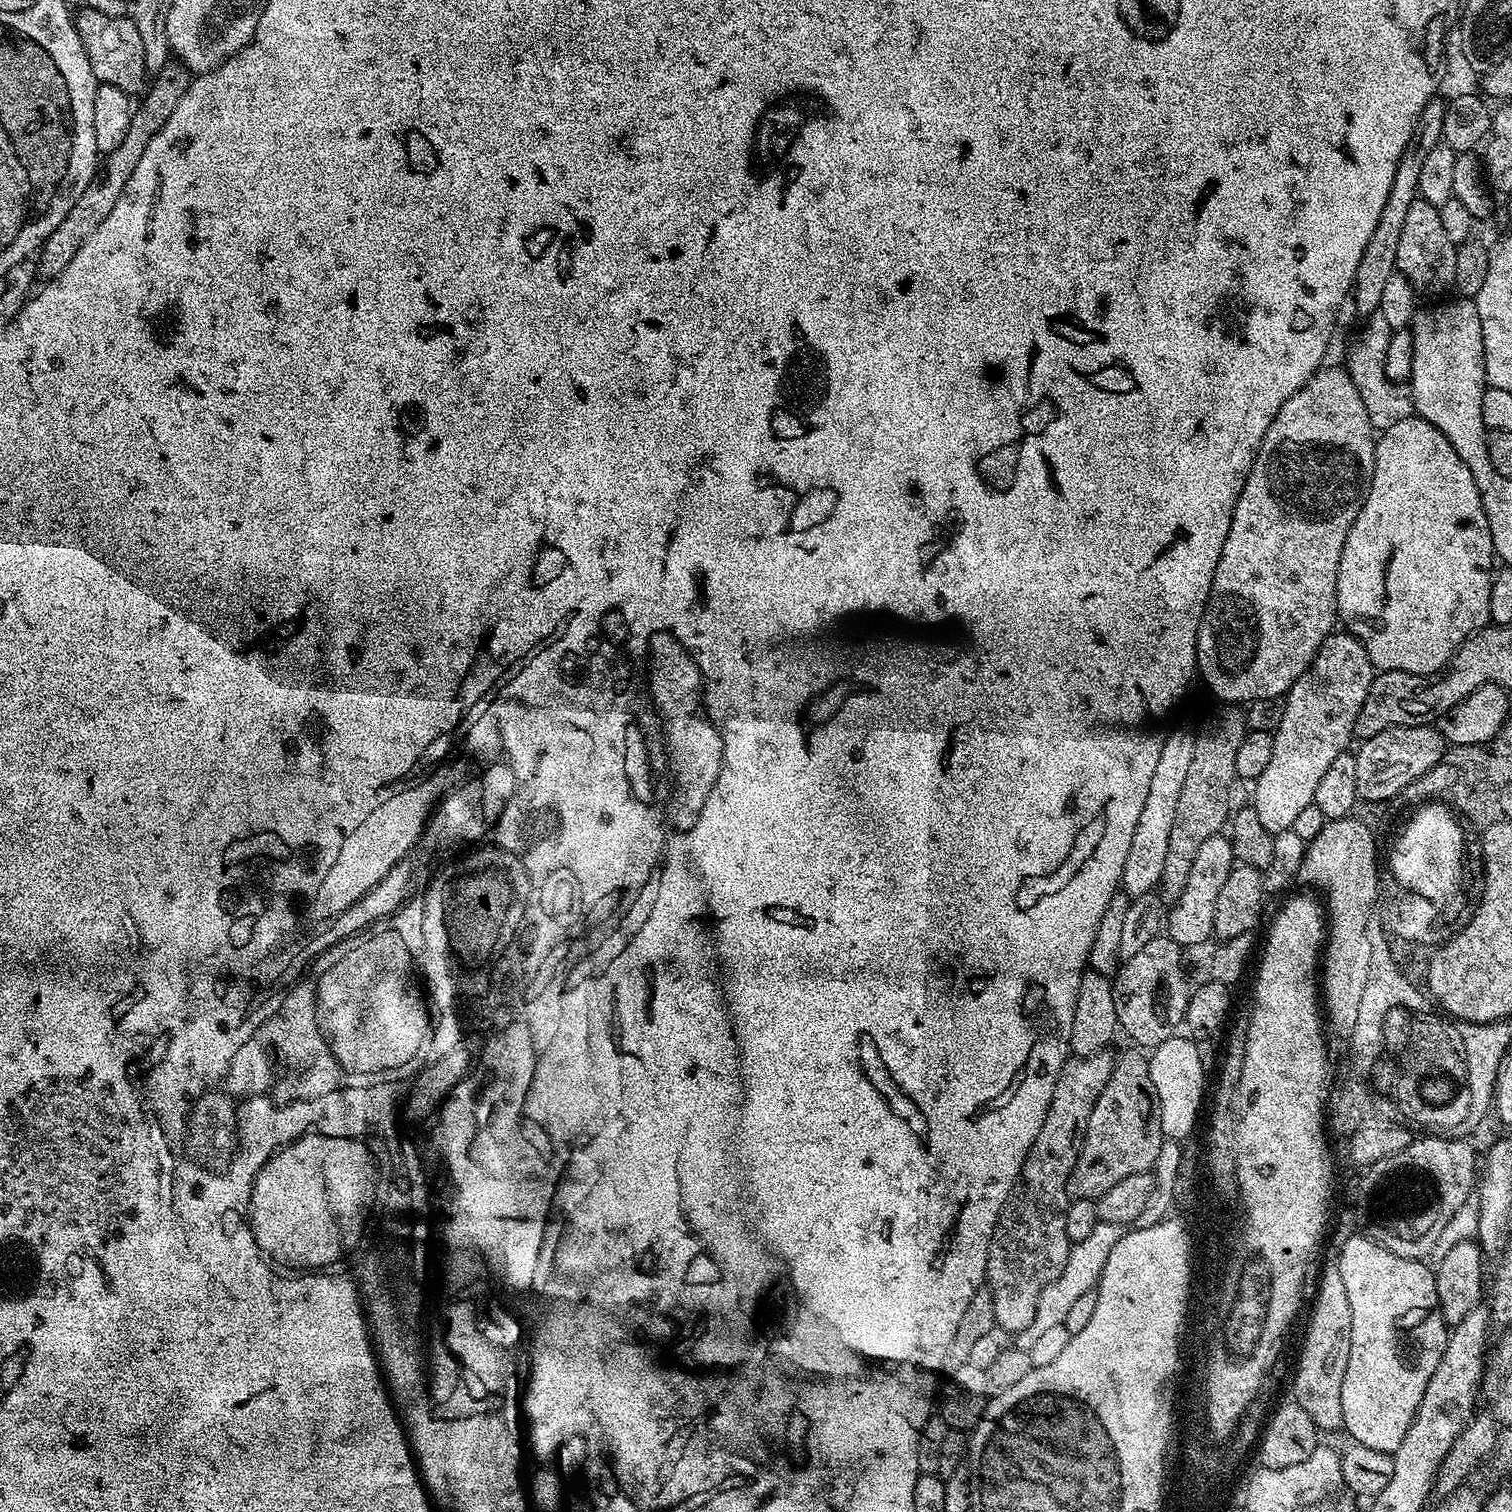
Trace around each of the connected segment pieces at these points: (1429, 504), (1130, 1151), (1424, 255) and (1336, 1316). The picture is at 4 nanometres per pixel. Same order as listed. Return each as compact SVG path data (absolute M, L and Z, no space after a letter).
M1415 414L1395 423L1390 429L1379 433L1376 441L1376 465L1372 475L1372 484L1368 487L1368 497L1364 499L1362 510L1358 510L1358 518L1354 518L1354 526L1350 526L1350 534L1346 534L1346 546L1342 546L1342 562L1338 562L1338 594L1336 595L1336 611L1341 625L1366 650L1373 669L1380 672L1405 672L1430 676L1439 672L1447 664L1448 659L1456 653L1456 648L1480 629L1489 627L1490 590L1494 575L1494 553L1490 526L1486 522L1486 510L1482 506L1482 498L1478 486L1474 482L1474 474L1466 467L1466 462L1458 458L1458 450L1450 446L1450 442L1430 422L1426 422Z
M1132 1051L1136 1052L1124 1052L1118 1056L1110 1082L1102 1086L1102 1094L1098 1094L1098 1102L1094 1102L1094 1110L1090 1110L1078 1162L1068 1179L1069 1197L1095 1201L1106 1194L1110 1186L1122 1182L1122 1178L1153 1171L1166 1139L1148 1069L1149 1057L1143 1051Z
M1418 198L1406 213L1406 222L1402 226L1396 271L1404 273L1412 281L1417 293L1444 292L1447 288L1451 289L1456 282L1457 247L1457 244L1450 242L1450 238L1446 238L1439 208Z
M1325 1263L1324 1284L1320 1292L1319 1303L1316 1306L1316 1316L1312 1324L1312 1333L1308 1338L1307 1352L1304 1352L1303 1368L1300 1368L1299 1388L1300 1401L1303 1401L1302 1410L1310 1414L1317 1429L1339 1429L1344 1423L1342 1418L1342 1378L1346 1374L1346 1362L1350 1358L1350 1297L1346 1295L1346 1286L1342 1283L1339 1263Z

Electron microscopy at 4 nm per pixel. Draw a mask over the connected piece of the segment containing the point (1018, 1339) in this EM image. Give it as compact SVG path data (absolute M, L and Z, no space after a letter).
M1097 1223L1087 1238L1082 1238L1082 1242L1072 1244L1068 1249L1066 1258L1066 1270L1042 1290L1042 1298L1038 1298L1038 1310L1034 1314L1034 1322L1026 1326L1026 1330L1015 1333L1014 1344L1017 1348L1029 1349L1034 1346L1034 1342L1046 1330L1051 1330L1053 1326L1063 1324L1066 1314L1072 1309L1072 1305L1077 1298L1082 1298L1082 1294L1093 1291L1100 1283L1100 1275L1106 1266L1106 1258L1110 1258L1110 1250L1120 1240L1122 1235L1121 1225Z

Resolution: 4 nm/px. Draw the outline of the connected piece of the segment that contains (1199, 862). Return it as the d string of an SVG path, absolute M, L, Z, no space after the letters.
M1227 835L1211 836L1202 842L1198 855L1194 857L1194 866L1190 866L1190 878L1186 882L1186 890L1182 890L1182 898L1178 898L1166 912L1166 934L1178 942L1181 949L1189 950L1195 944L1204 944L1208 939L1213 939L1214 905L1226 878L1230 878L1233 863L1232 842Z

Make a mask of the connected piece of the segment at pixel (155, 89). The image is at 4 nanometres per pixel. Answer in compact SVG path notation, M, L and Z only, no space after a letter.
M169 62L155 73L154 79L147 85L146 91L139 97L138 107L133 111L130 118L130 127L126 129L126 138L118 150L110 150L99 161L94 178L86 190L74 202L70 214L58 222L54 234L50 234L38 249L38 259L36 260L36 275L41 281L53 280L62 270L66 270L66 265L74 259L74 254L78 254L78 249L82 247L82 242L102 226L103 220L108 217L110 210L114 210L114 205L118 203L118 198L122 198L122 190L126 190L126 182L130 182L130 174L134 174L134 166L146 154L146 146L150 146L150 138L170 122L170 114L181 100L182 94L186 94L190 83L190 73L183 64L179 62Z

